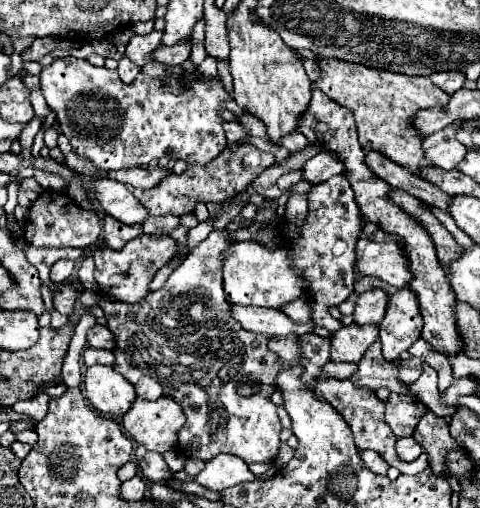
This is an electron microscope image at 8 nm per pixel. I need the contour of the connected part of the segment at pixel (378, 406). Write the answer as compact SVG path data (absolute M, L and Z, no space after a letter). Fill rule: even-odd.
M320 378L320 380L316 380L314 392L318 394L318 398L330 402L342 414L342 418L350 424L350 428L354 432L354 438L356 438L358 450L374 450L374 452L378 452L390 466L396 466L402 474L418 474L418 472L422 472L428 467L428 456L424 453L414 460L414 462L410 462L410 464L402 462L396 456L396 450L394 450L396 436L394 436L394 432L390 430L390 426L382 418L382 414L384 414L384 402L376 396L374 390L356 386L352 380Z

